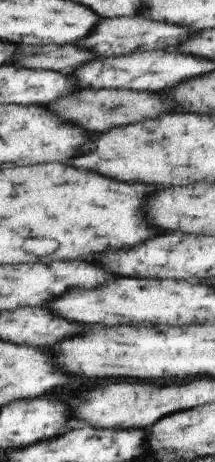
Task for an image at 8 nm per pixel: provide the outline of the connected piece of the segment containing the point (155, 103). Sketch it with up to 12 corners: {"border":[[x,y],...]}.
{"border":[[77,90],[49,104],[63,120],[107,132],[169,112],[161,94]]}

